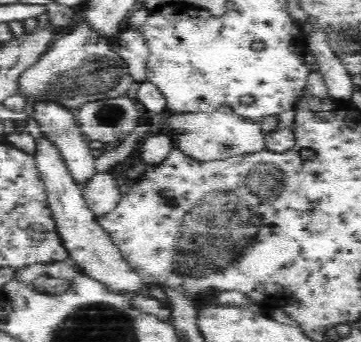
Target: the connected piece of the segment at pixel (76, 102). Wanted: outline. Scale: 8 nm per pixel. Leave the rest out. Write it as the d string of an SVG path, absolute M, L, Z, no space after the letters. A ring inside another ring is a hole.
M83 21L71 32L51 42L48 50L29 68L17 76L17 92L35 103L55 103L69 110L76 110L89 101L106 99L107 92L116 96L125 94L123 86L132 85L128 79L128 67L115 46L115 39Z

